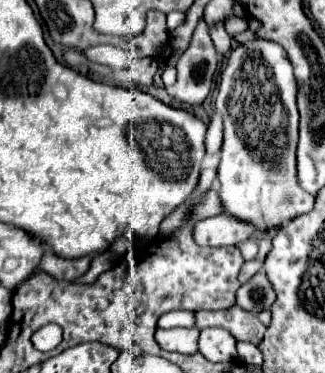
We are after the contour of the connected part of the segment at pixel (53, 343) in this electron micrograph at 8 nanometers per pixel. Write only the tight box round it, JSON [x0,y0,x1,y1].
[32,324,62,352]

